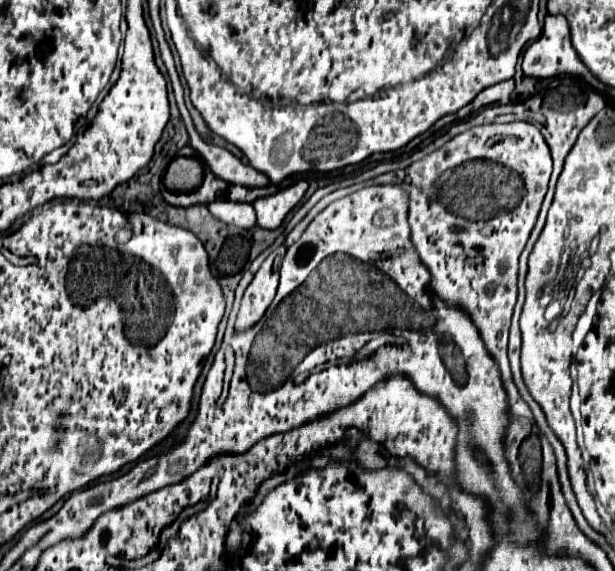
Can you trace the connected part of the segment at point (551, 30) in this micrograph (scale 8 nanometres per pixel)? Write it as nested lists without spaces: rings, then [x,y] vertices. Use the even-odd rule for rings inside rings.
[[[546,16],[540,38],[524,52],[522,70],[530,78],[550,78],[560,74],[580,76],[580,58],[576,58],[576,52],[572,50],[564,16]]]

